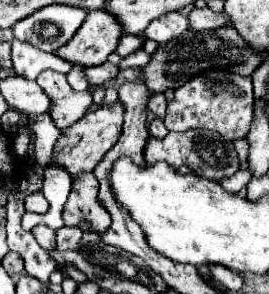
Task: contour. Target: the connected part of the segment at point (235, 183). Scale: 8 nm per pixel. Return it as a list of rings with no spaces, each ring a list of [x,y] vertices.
[[[244,169],[244,171],[238,171],[238,173],[234,173],[232,177],[230,177],[230,181],[226,181],[226,179],[222,179],[220,181],[220,185],[224,187],[224,189],[228,189],[228,193],[234,193],[234,195],[238,195],[246,185],[248,185],[248,181],[252,179],[252,175],[250,175],[250,171],[248,169]]]

